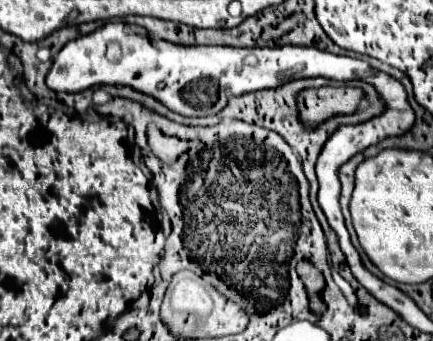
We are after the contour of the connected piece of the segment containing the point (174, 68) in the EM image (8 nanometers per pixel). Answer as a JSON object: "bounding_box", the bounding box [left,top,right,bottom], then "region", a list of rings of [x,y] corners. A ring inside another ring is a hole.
{"bounding_box":[46,23,324,117],"region":[[[106,23],[90,35],[68,41],[60,49],[46,75],[46,87],[52,91],[80,93],[98,85],[126,85],[154,97],[174,113],[184,117],[204,117],[222,111],[230,95],[240,97],[250,91],[278,89],[288,81],[320,77],[320,73],[324,77],[324,59],[320,65],[320,51],[316,47],[184,47],[154,39],[140,27],[130,27],[130,33],[126,33],[124,23]],[[110,43],[120,47],[118,57],[108,57]],[[280,73],[290,75],[278,77]]]}

